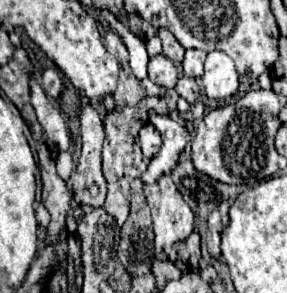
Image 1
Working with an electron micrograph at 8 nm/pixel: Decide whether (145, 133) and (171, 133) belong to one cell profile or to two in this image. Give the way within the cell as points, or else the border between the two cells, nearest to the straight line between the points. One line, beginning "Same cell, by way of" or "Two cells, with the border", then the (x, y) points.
Two cells, with the border (149, 123), (152, 124), (152, 126), (154, 126), (156, 130), (160, 131), (163, 142), (163, 146), (161, 147), (160, 153), (154, 159), (150, 160)

